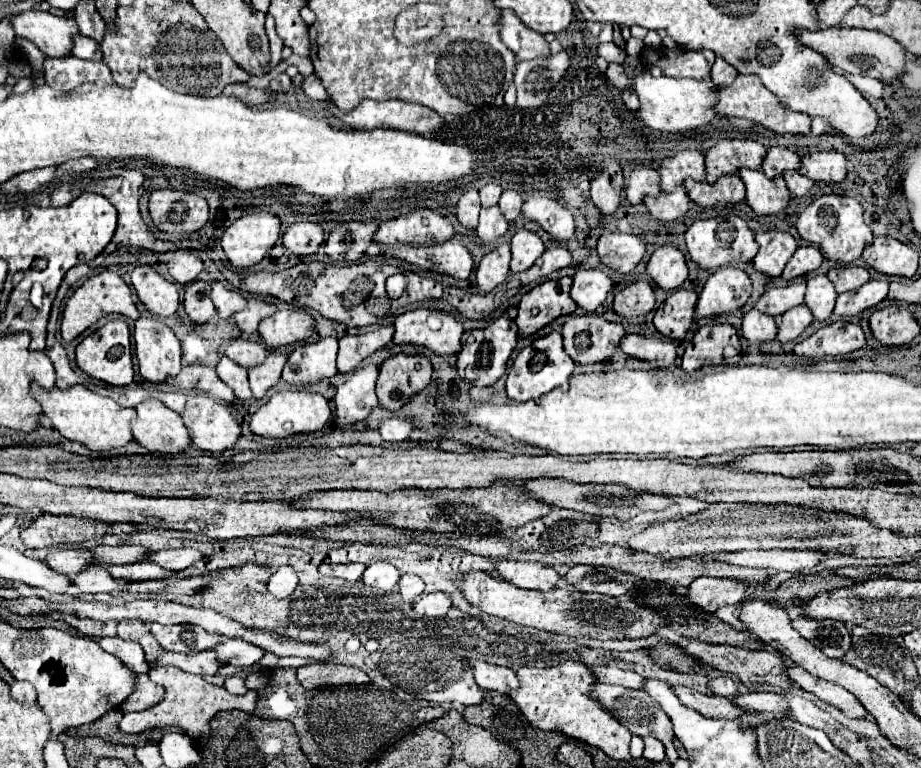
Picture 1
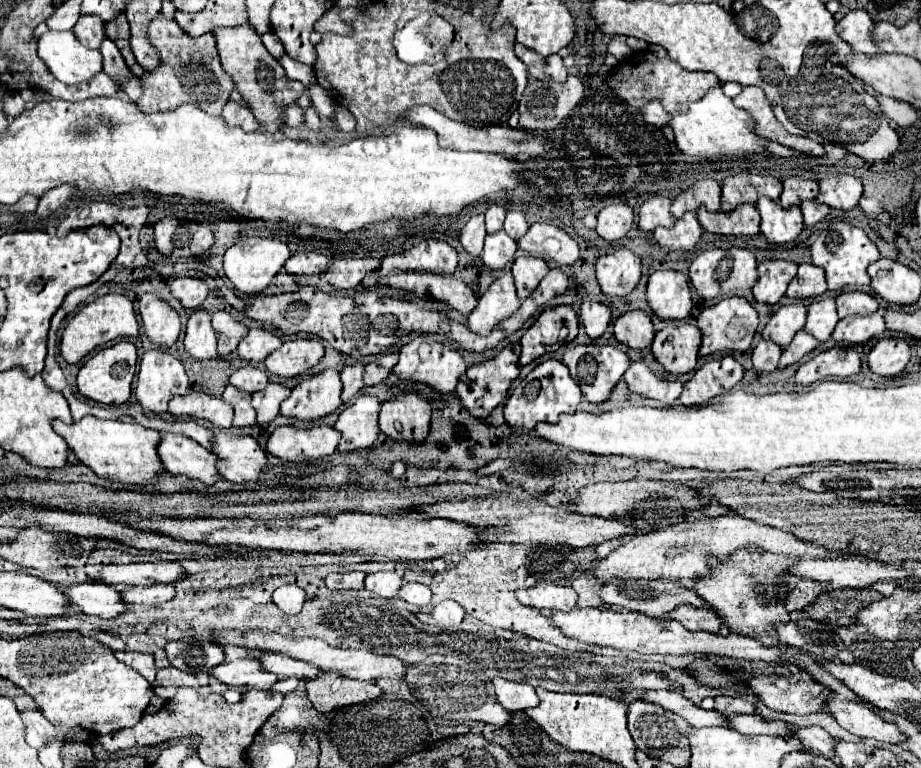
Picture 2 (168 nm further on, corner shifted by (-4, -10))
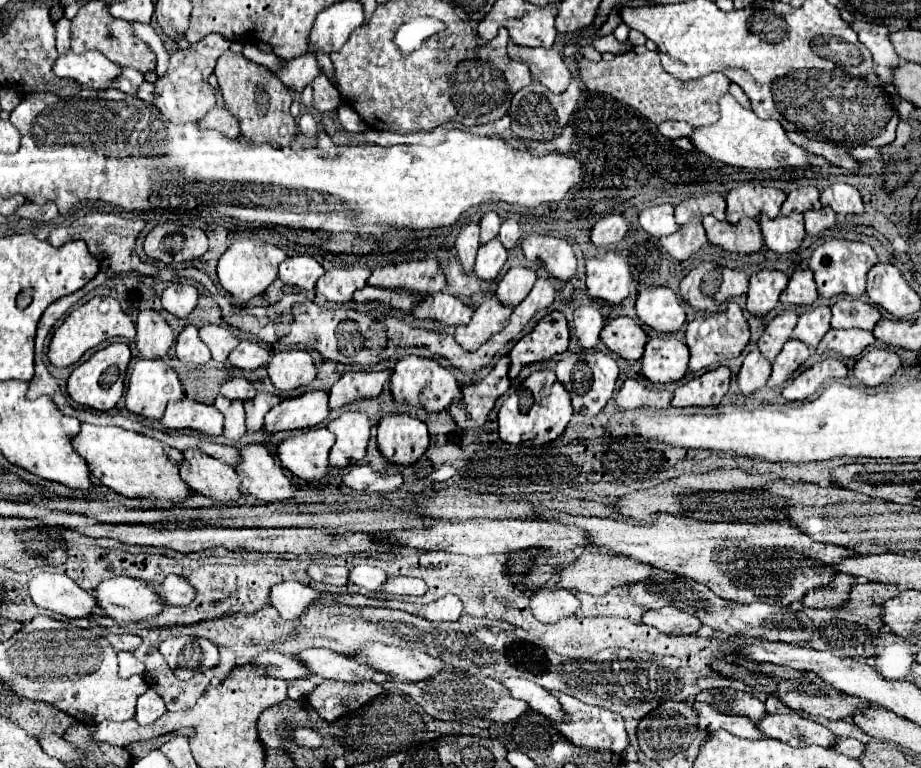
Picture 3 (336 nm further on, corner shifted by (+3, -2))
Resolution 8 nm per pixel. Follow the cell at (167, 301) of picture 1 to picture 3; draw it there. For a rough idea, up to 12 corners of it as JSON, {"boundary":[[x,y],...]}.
{"boundary":[[142,310],[136,322],[140,358],[164,358],[174,342],[160,312]]}

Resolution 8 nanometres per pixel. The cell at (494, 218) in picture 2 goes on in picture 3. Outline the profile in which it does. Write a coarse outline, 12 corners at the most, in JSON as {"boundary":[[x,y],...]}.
{"boundary":[[486,212],[480,222],[480,242],[486,244],[498,236],[500,218]]}

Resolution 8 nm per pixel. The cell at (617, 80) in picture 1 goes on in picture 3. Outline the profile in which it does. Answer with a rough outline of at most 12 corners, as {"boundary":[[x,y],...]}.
{"boundary":[[664,122],[660,132],[666,138],[688,138],[694,126],[686,122]]}

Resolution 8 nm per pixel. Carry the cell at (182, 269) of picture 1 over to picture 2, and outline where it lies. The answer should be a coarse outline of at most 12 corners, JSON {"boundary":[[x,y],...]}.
{"boundary":[[173,278],[169,288],[185,308],[209,294],[203,278]]}

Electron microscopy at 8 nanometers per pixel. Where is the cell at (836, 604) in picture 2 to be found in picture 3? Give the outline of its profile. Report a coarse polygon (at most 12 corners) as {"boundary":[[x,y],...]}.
{"boundary":[[858,584],[836,616],[872,632],[884,628],[882,604],[896,584]]}

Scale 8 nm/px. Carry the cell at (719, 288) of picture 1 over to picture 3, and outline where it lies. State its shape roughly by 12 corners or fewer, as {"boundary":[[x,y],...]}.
{"boundary":[[736,302],[686,326],[690,372],[736,358],[750,340]]}

